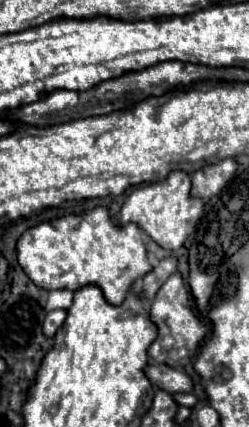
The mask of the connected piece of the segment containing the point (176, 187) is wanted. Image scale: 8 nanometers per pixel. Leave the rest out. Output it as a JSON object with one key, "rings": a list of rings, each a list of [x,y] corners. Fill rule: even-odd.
{"rings":[[[170,172],[168,178],[162,182],[136,188],[126,204],[122,206],[122,212],[118,216],[118,226],[126,226],[128,222],[138,224],[156,244],[160,244],[164,250],[176,252],[186,239],[195,232],[198,222],[203,216],[204,205],[202,200],[190,196],[190,174],[186,172]]]}

